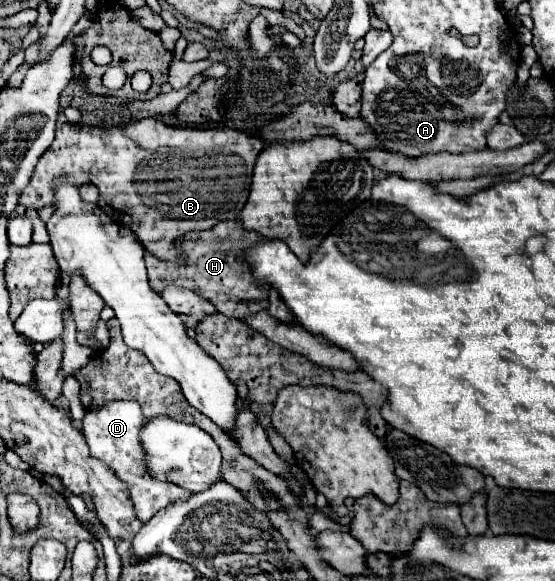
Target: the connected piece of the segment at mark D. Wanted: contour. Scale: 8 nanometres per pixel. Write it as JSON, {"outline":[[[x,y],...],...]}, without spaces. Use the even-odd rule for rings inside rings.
{"outline":[[[110,401],[96,411],[86,411],[86,415],[82,419],[82,431],[86,435],[92,457],[108,463],[108,467],[114,469],[116,475],[130,487],[136,517],[142,523],[150,521],[150,517],[154,517],[160,509],[172,505],[174,501],[188,499],[188,495],[192,495],[190,491],[186,491],[182,487],[156,481],[146,473],[146,469],[142,465],[144,453],[142,453],[140,439],[138,439],[144,421],[146,421],[146,417],[142,415],[142,409],[136,401]]]}

